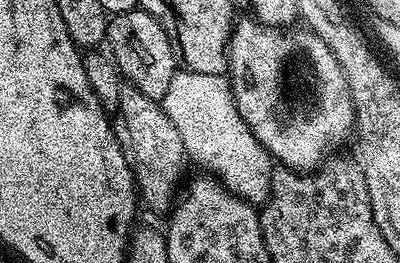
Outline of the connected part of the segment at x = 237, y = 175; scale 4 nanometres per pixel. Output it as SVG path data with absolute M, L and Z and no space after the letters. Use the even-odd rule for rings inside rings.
M176 71L173 82L169 82L169 94L165 94L161 103L173 126L181 130L181 142L185 142L188 157L194 163L196 160L204 173L214 176L234 196L249 204L267 203L268 193L259 192L259 172L270 173L273 158L241 118L226 75Z

